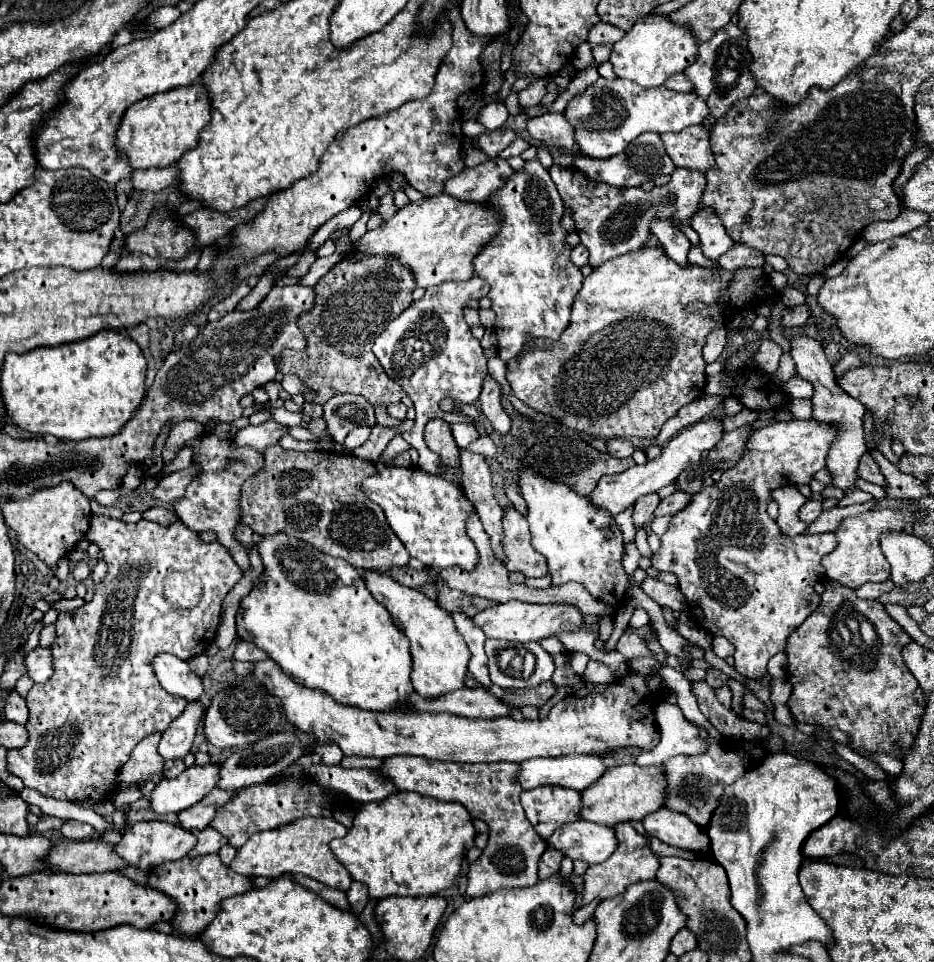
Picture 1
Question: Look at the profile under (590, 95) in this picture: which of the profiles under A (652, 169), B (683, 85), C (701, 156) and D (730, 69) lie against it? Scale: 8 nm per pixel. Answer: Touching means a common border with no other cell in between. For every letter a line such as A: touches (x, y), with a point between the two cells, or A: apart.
A: touches (618, 153)
B: touches (675, 91)
C: touches (682, 129)
D: touches (705, 103)

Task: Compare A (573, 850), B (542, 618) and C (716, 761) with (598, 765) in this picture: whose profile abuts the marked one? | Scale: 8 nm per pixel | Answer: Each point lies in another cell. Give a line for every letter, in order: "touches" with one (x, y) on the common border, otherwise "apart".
A: apart
B: apart
C: apart

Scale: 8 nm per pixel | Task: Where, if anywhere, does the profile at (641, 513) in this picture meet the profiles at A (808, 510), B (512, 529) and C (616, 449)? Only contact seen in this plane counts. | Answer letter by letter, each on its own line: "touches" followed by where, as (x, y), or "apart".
A: apart
B: apart
C: apart

